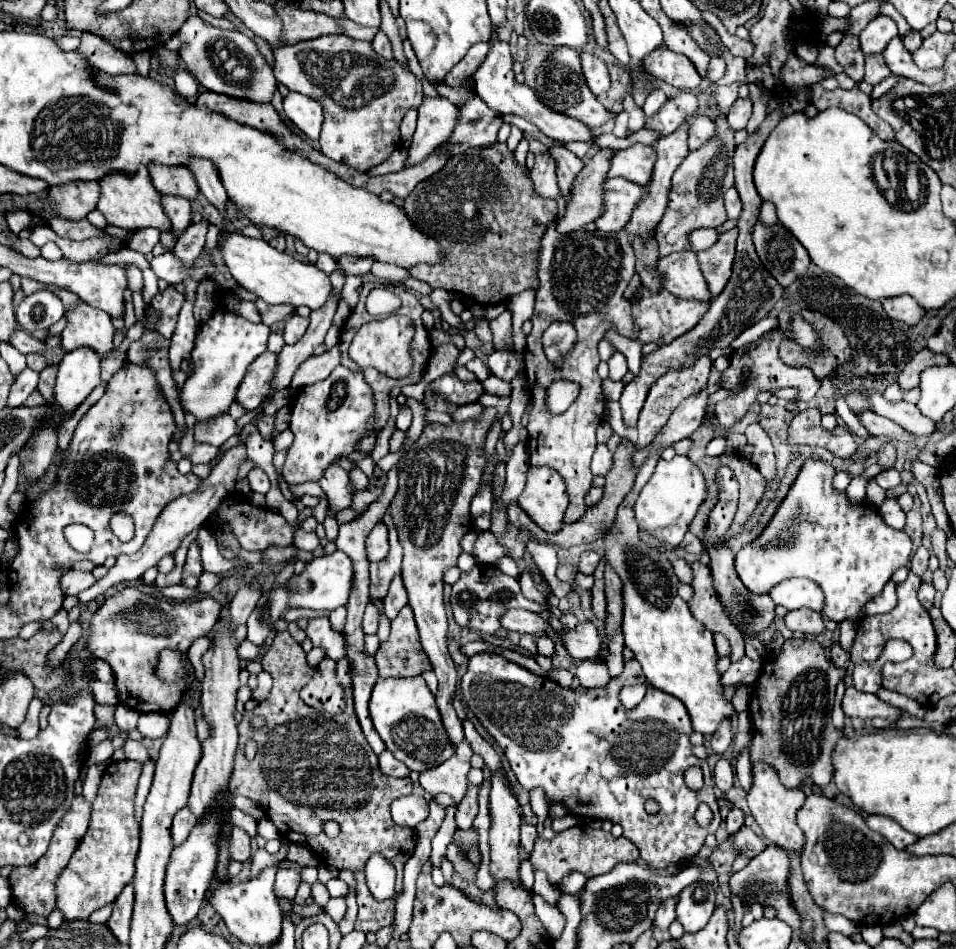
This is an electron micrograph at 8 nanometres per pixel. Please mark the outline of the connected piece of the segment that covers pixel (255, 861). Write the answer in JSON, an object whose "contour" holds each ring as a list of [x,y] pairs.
{"contour":[[[258,848],[256,852],[254,852],[254,856],[252,856],[252,876],[258,876],[258,872],[260,872],[260,868],[266,868],[266,866],[270,866],[270,864],[274,864],[274,862],[282,862],[282,858],[286,856],[286,850],[282,848],[278,854],[268,854],[264,848]]]}

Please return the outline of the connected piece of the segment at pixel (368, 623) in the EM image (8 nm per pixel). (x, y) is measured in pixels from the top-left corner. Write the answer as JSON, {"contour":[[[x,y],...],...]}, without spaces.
{"contour":[[[368,604],[366,612],[364,612],[364,632],[366,634],[376,634],[376,630],[378,630],[378,618],[380,618],[378,608],[374,604]]]}

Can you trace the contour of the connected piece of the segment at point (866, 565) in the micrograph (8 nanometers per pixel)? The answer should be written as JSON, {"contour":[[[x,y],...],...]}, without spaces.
{"contour":[[[810,458],[802,466],[794,486],[780,504],[770,526],[756,542],[744,546],[736,554],[734,564],[738,578],[754,594],[768,594],[770,588],[774,588],[780,580],[792,576],[802,576],[818,582],[826,596],[826,608],[822,610],[822,614],[834,622],[842,622],[844,618],[860,618],[862,606],[882,592],[884,584],[898,568],[908,564],[912,542],[906,532],[898,532],[886,526],[880,514],[872,510],[868,504],[860,506],[850,504],[844,492],[836,492],[832,488],[832,478],[834,478],[834,468],[828,462]]]}

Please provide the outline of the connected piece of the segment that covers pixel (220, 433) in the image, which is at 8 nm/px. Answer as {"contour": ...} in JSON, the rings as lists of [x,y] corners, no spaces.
{"contour":[[[222,414],[208,422],[196,422],[196,426],[194,426],[196,442],[208,442],[208,444],[220,446],[234,434],[240,434],[240,428],[228,414]]]}

